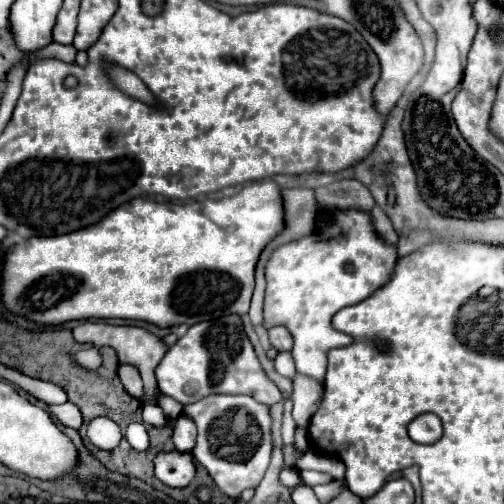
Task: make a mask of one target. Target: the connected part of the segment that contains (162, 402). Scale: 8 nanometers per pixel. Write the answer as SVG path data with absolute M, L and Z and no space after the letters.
M160 396L158 406L164 408L164 414L166 414L168 418L176 418L176 416L182 412L182 404L176 402L176 400L172 400L172 398L168 398L168 396Z

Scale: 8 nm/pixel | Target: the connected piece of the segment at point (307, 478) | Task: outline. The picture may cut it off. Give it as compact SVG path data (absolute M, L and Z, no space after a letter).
M300 472L302 474L302 478L304 478L304 482L308 484L308 486L316 486L316 484L328 484L328 482L332 482L332 476L328 476L328 474L324 474L324 472Z

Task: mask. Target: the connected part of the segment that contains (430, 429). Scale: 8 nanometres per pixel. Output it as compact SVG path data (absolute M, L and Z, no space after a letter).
M420 414L408 424L408 434L418 444L432 444L442 436L440 418L434 414Z

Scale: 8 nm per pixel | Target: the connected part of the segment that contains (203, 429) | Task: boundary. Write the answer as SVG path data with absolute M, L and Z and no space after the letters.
M210 394L196 404L188 404L184 414L188 414L198 426L196 446L192 450L194 458L208 470L226 496L240 498L242 490L260 484L274 448L270 406L244 394Z

